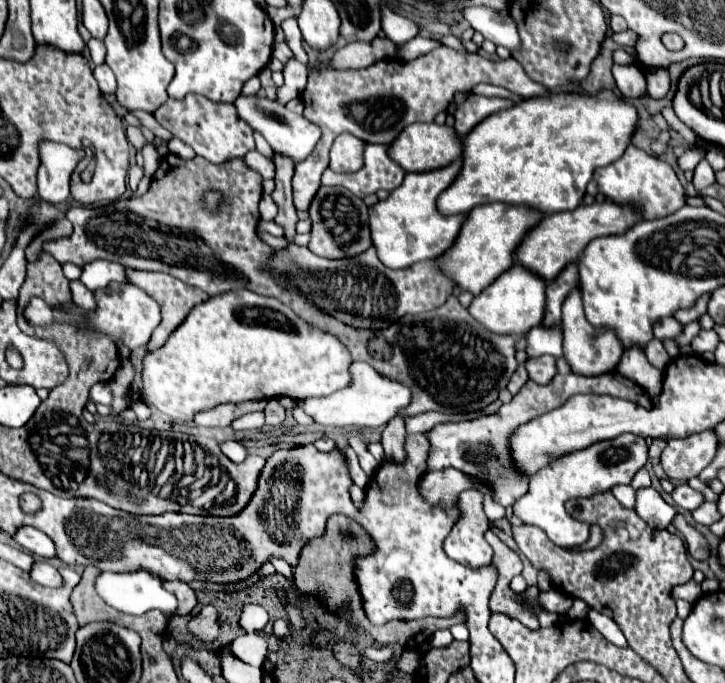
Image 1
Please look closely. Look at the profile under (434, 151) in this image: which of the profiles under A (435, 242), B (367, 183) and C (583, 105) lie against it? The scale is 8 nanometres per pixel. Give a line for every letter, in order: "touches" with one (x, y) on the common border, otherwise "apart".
A: touches (434, 168)
B: touches (394, 160)
C: touches (462, 145)

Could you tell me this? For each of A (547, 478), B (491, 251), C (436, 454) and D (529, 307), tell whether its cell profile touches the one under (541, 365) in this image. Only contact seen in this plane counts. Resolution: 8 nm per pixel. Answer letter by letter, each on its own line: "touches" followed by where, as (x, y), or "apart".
A: apart
B: apart
C: touches (544, 384)
D: apart

